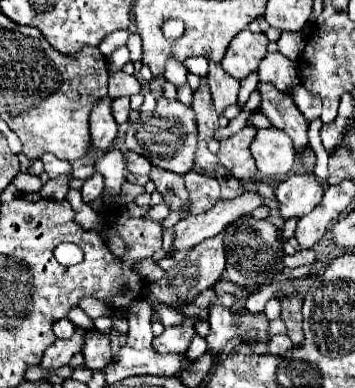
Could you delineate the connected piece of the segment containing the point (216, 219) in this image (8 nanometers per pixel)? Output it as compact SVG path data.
M250 189L232 201L218 201L212 209L200 215L182 219L180 223L174 225L174 231L176 231L174 249L188 249L208 237L218 235L228 223L234 223L242 215L252 213L262 203L264 199L260 197L260 193Z

